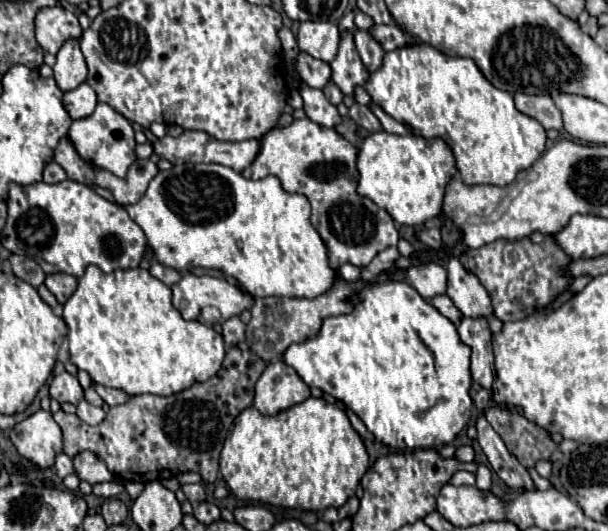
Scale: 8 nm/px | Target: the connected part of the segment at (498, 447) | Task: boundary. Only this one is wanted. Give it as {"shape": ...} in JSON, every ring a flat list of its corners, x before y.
{"shape":[[485,415,477,417,477,441,483,449,483,453,487,455,493,471,513,489,523,489,523,491,535,491,533,479,529,477,527,469,517,461,515,455,511,455,505,447,505,443,501,441,501,437,493,431,493,427,487,423]]}

